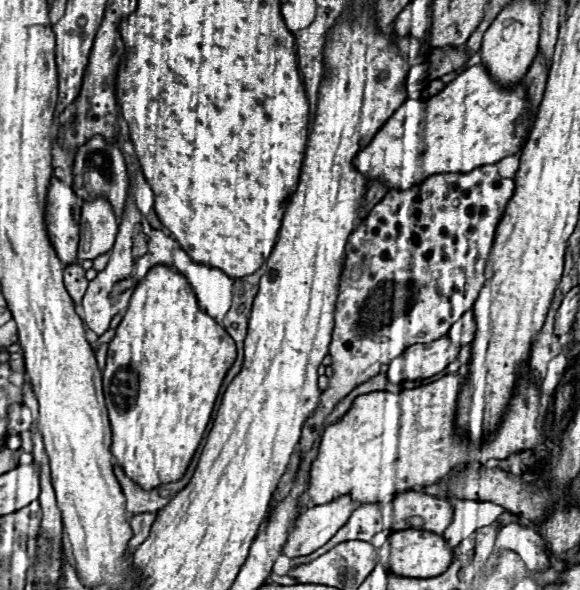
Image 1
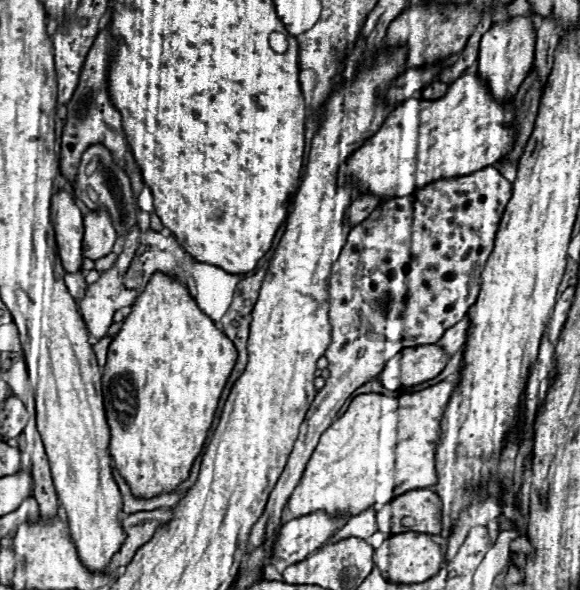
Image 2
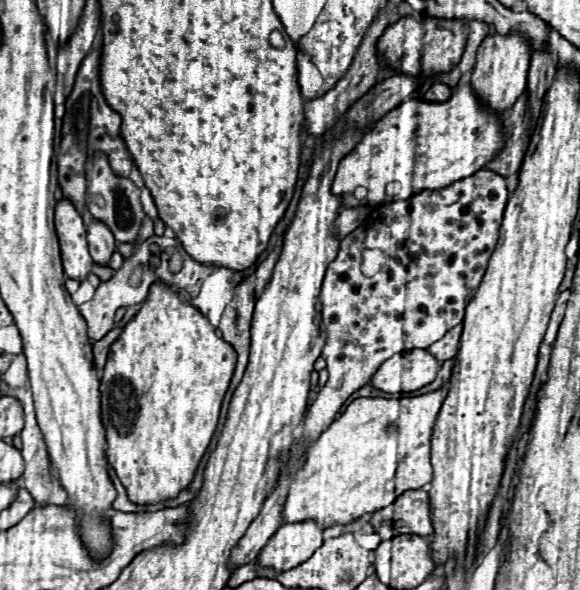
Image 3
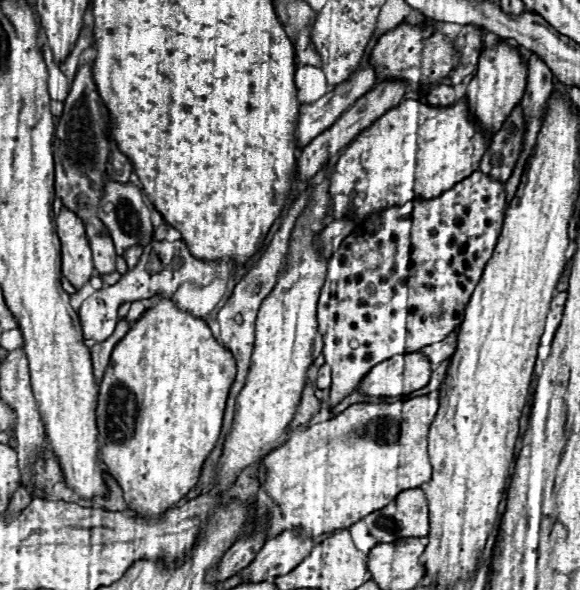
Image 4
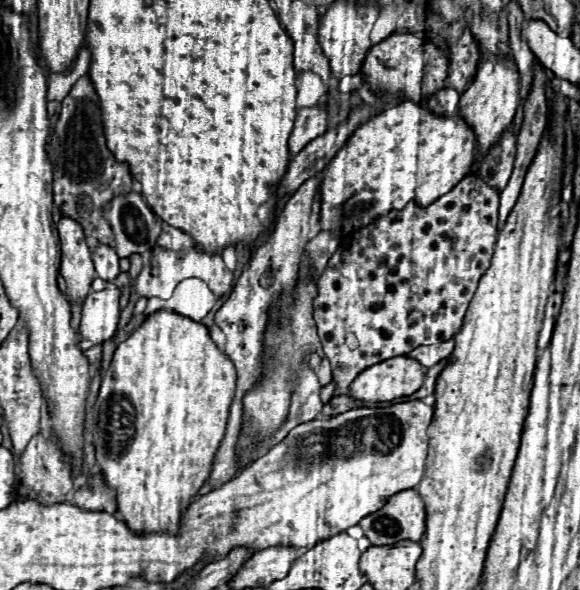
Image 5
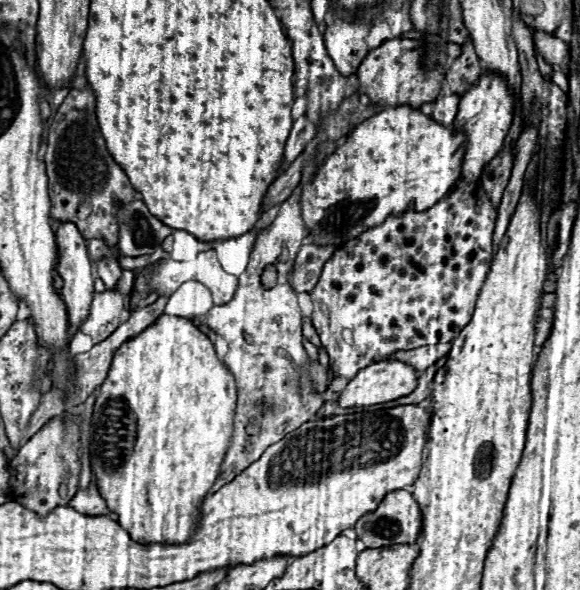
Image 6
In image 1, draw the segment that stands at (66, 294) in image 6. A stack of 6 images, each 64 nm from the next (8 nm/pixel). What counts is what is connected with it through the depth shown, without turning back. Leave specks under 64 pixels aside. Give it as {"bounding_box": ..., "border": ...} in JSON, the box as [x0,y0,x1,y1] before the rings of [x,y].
{"bounding_box":[46,178,80,264],"border":[[[52,178],[48,188],[46,226],[62,264],[76,264],[80,240],[80,206],[72,188],[68,188],[56,178]]]}

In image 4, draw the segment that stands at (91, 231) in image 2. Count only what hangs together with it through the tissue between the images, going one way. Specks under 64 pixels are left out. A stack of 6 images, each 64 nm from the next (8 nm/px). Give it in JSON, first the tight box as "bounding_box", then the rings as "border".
{"bounding_box":[90,236,116,276],"border":[[[94,236],[90,240],[90,248],[92,248],[92,256],[94,256],[94,268],[98,270],[100,276],[116,272],[116,252],[114,252],[112,238]]]}

